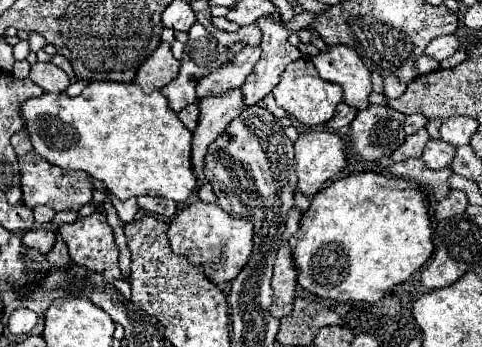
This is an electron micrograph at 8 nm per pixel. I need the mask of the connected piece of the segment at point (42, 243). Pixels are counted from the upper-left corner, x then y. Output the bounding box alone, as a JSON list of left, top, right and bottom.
[22,228,56,254]

